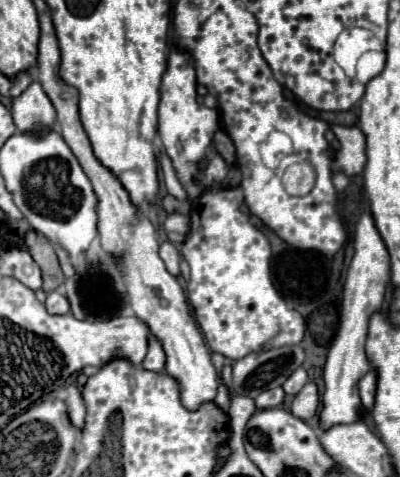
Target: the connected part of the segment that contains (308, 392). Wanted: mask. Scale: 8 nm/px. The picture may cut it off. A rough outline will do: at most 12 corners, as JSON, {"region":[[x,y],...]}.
{"region":[[309,381],[293,399],[293,415],[311,419],[319,409],[319,389]]}

